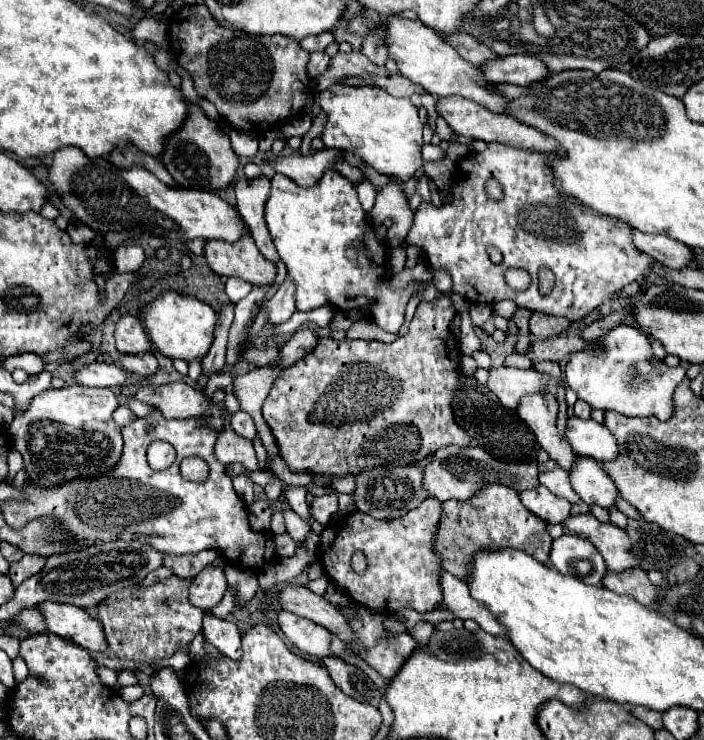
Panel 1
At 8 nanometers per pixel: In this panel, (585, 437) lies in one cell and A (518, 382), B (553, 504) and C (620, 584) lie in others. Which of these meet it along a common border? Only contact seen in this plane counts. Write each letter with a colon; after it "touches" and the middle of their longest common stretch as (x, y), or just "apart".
A: apart
B: apart
C: apart

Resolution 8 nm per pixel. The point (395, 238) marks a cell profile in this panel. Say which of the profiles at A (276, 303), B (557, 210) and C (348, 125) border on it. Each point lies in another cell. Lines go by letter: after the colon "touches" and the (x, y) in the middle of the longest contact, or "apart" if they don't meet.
A: apart
B: touches (410, 227)
C: touches (396, 178)

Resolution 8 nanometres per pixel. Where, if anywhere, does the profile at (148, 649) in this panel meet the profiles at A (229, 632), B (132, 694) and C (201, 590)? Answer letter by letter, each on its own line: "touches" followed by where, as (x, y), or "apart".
A: touches (202, 621)
B: apart
C: touches (190, 603)

